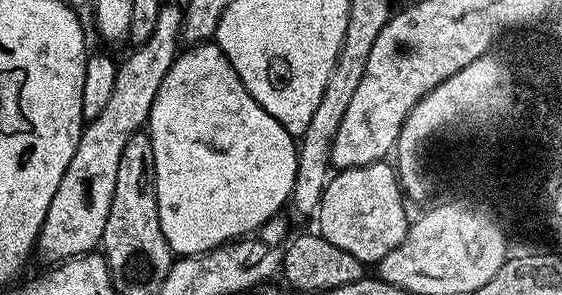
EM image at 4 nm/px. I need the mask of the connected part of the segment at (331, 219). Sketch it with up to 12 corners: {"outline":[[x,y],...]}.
{"outline":[[387,160],[339,170],[318,232],[378,263],[408,234]]}

